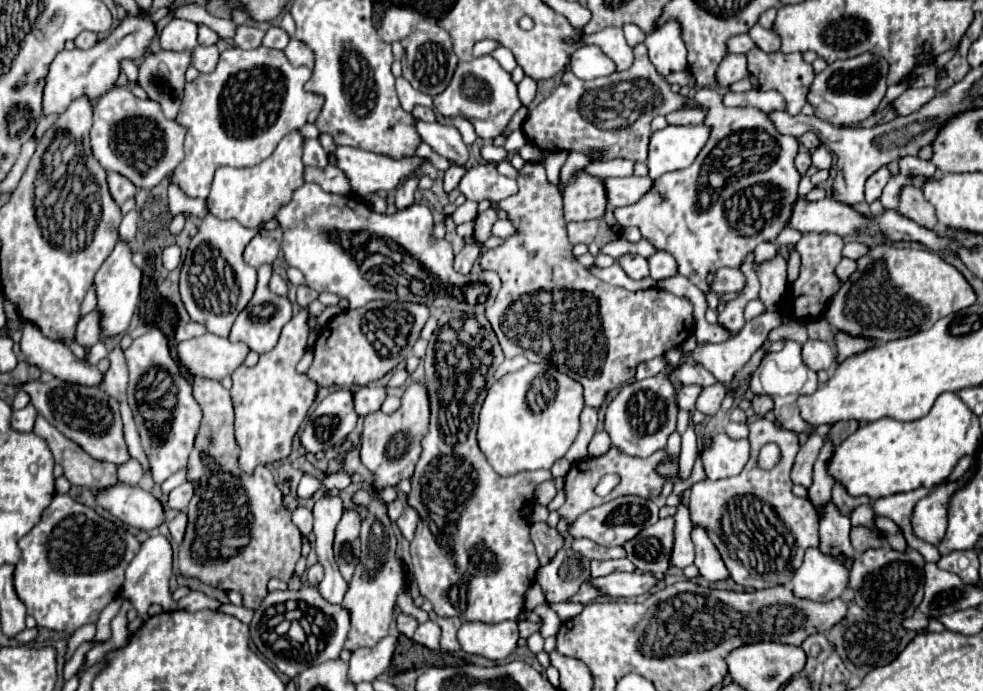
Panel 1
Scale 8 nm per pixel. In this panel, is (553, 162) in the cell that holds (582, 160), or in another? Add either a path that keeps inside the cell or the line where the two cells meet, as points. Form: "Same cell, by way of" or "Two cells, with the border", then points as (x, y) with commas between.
Two cells, with the border (558, 187), (560, 170), (565, 161), (567, 160), (569, 152)

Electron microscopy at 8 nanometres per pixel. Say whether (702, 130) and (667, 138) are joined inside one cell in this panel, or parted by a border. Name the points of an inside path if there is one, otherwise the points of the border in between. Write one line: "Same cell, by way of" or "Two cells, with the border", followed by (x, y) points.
Same cell, by way of (684, 133)

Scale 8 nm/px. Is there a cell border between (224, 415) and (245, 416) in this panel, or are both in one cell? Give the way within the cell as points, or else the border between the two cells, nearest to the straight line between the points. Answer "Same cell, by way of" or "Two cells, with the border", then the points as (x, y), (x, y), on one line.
Two cells, with the border (229, 390), (235, 413), (234, 431), (241, 451), (240, 467), (246, 473), (253, 473), (253, 470), (258, 465), (270, 466)

